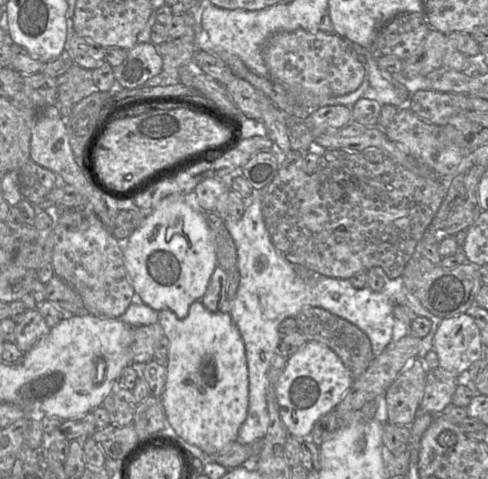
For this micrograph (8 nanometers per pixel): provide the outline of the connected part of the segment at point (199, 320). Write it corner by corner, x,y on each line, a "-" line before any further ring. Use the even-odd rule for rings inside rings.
194,301
188,315
179,319
165,309
158,311
158,323
169,340
166,381
161,395
170,437
177,443
195,446
204,454
214,454
237,441
238,431
248,414
249,379
245,345
228,312
211,312
202,301

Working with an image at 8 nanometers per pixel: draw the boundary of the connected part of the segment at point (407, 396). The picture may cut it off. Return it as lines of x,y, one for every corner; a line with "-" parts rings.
415,358
399,374
384,393
386,421
410,426
419,412
424,395
427,368
420,358

